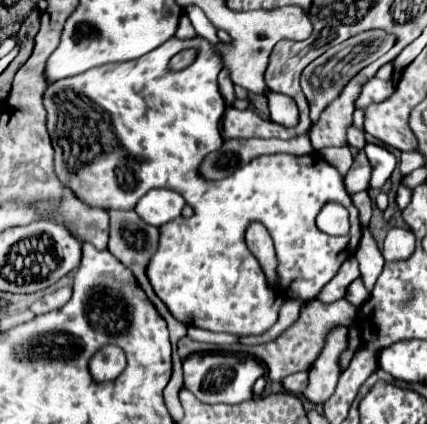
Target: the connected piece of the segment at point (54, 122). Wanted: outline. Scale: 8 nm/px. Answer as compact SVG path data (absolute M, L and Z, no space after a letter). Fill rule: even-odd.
M200 35L192 37L192 39L178 39L178 37L172 37L168 39L168 43L162 43L162 47L156 47L156 51L150 51L148 55L142 55L140 59L132 59L132 61L124 61L124 63L108 63L104 67L94 67L92 71L84 71L76 77L68 77L68 79L60 79L60 81L52 81L48 83L48 91L44 91L44 107L46 107L46 127L48 127L48 133L50 133L50 139L54 141L54 169L56 169L56 175L60 177L60 181L70 187L84 203L92 205L92 207L100 207L100 209L134 209L138 199L142 195L146 195L150 189L154 187L162 187L162 189L172 189L176 193L180 193L184 197L184 201L192 207L194 214L190 218L176 217L172 219L172 223L164 223L160 229L160 239L158 239L158 249L156 253L152 255L150 259L150 269L148 269L148 279L152 283L152 289L156 291L156 295L164 301L164 305L168 307L168 311L182 323L186 325L194 325L194 327L200 327L200 329L208 329L208 331L216 331L216 333L232 333L232 335L238 335L238 337L248 337L248 335L262 335L264 331L268 331L276 319L278 319L278 309L280 305L284 303L284 297L280 297L284 291L290 289L290 285L294 283L294 295L298 299L314 299L320 289L338 273L340 265L344 263L344 259L352 257L358 243L360 243L360 221L358 221L358 209L354 207L350 195L346 193L344 189L344 181L342 177L338 179L338 169L332 167L330 163L326 163L318 153L310 153L310 155L302 155L302 157L296 157L296 155L266 155L266 157L258 157L258 159L252 159L248 165L244 165L244 169L238 169L234 175L226 177L226 179L220 179L220 181L204 181L202 177L198 177L198 167L202 163L202 159L216 151L218 145L222 145L224 137L222 137L222 113L226 109L224 105L224 99L220 95L220 89L218 89L218 83L216 83L216 77L222 69L222 59L220 55L214 51L214 47ZM186 45L198 45L198 57L196 61L182 69L182 71L170 71L168 69L168 61L182 49L186 49ZM328 201L334 201L334 203L340 203L344 205L348 211L350 211L350 235L348 237L330 237L326 233L322 233L318 227L316 227L316 215L320 213L322 205L326 205ZM254 221L260 221L270 237L274 239L274 247L276 247L276 255L280 259L280 289L274 291L274 289L268 289L266 285L266 277L258 265L258 259L250 253L250 249L246 247L244 243L244 231L250 223ZM354 237L354 251L346 251L348 249L348 243L350 239Z

